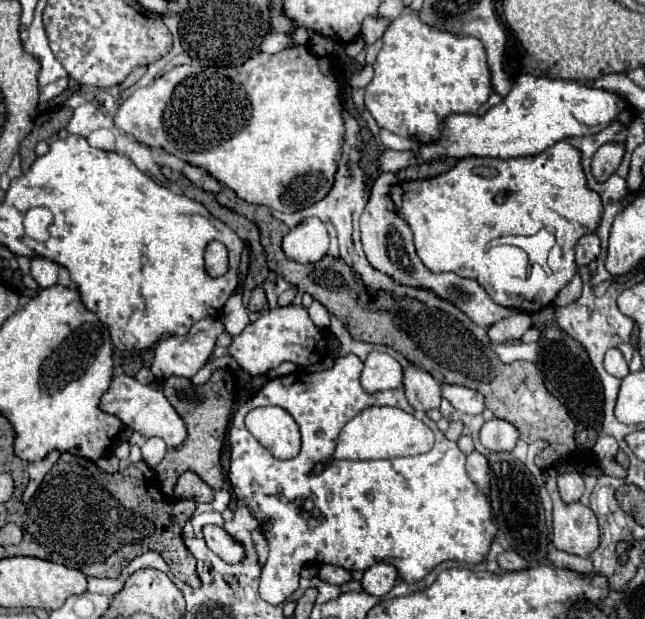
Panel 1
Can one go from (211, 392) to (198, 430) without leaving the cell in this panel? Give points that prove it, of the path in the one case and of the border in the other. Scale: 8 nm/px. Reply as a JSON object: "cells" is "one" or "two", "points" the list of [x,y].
{"cells":"one","points":[[208,411]]}

